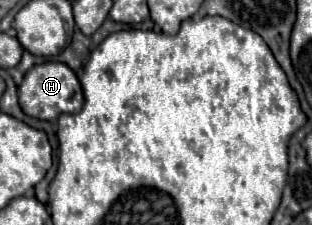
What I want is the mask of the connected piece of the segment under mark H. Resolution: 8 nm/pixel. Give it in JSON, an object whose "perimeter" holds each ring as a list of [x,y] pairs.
{"perimeter":[[[45,62],[45,64],[37,64],[33,66],[21,86],[19,86],[19,106],[25,114],[39,118],[39,120],[57,120],[59,114],[63,112],[81,112],[83,106],[83,90],[81,84],[75,76],[75,72],[61,62]]]}

